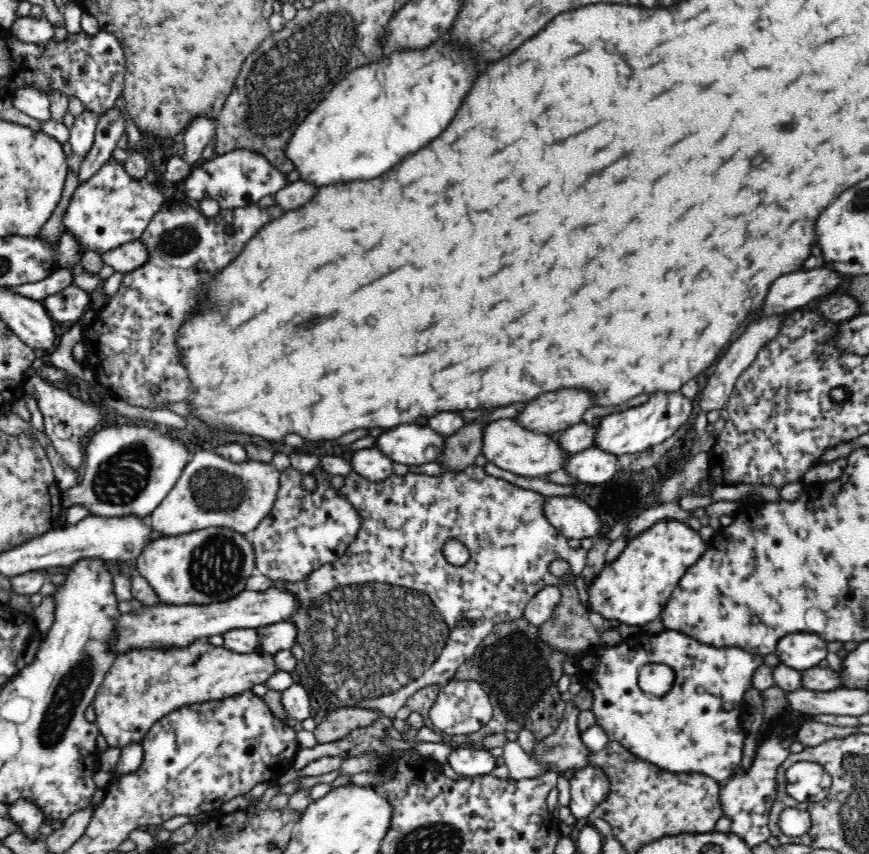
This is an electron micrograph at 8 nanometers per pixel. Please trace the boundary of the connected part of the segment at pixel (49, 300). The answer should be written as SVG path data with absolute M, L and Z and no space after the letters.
M78 285L67 286L64 290L42 300L52 320L68 324L76 324L76 320L84 314L84 308L89 302L90 294Z

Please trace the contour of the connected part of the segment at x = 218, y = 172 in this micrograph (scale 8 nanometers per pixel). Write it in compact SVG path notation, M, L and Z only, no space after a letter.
M236 149L222 156L214 155L204 164L194 167L184 180L183 192L192 200L212 199L221 209L234 209L257 205L260 199L276 195L288 184L287 174L274 168L266 157L246 149Z

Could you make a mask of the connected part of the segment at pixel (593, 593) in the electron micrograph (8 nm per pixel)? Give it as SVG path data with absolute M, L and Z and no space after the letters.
M672 518L658 520L651 527L630 539L618 558L610 564L605 564L604 568L598 572L598 576L594 576L594 582L586 588L593 612L601 614L606 622L616 620L619 624L624 622L624 624L638 627L656 620L664 610L664 604L668 602L674 588L678 586L680 578L690 566L698 562L698 558L706 552L706 548L707 543L698 531L688 525L688 522L680 522Z

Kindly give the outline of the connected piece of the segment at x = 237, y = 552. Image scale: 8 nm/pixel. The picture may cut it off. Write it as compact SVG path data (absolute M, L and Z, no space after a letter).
M208 527L177 537L161 536L149 543L136 557L136 568L166 605L209 605L226 602L246 590L246 581L256 573L255 552L244 535L228 527Z

